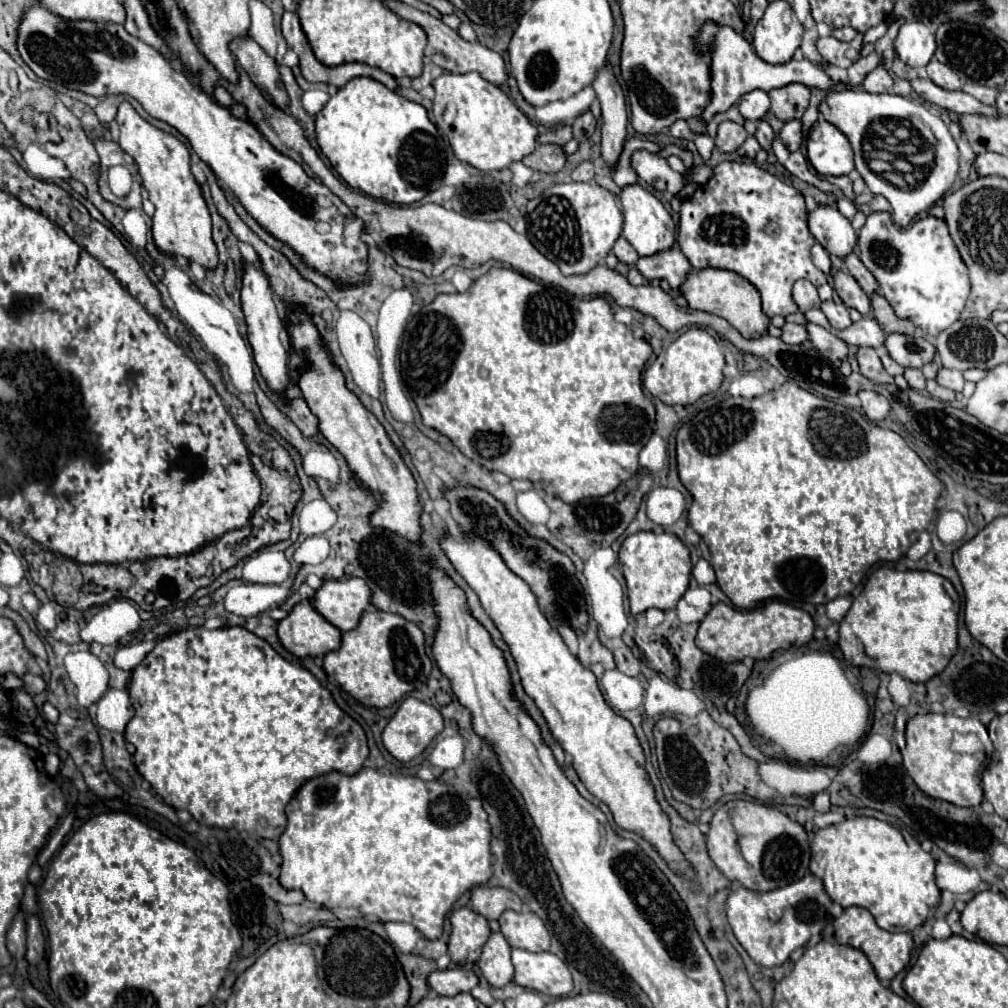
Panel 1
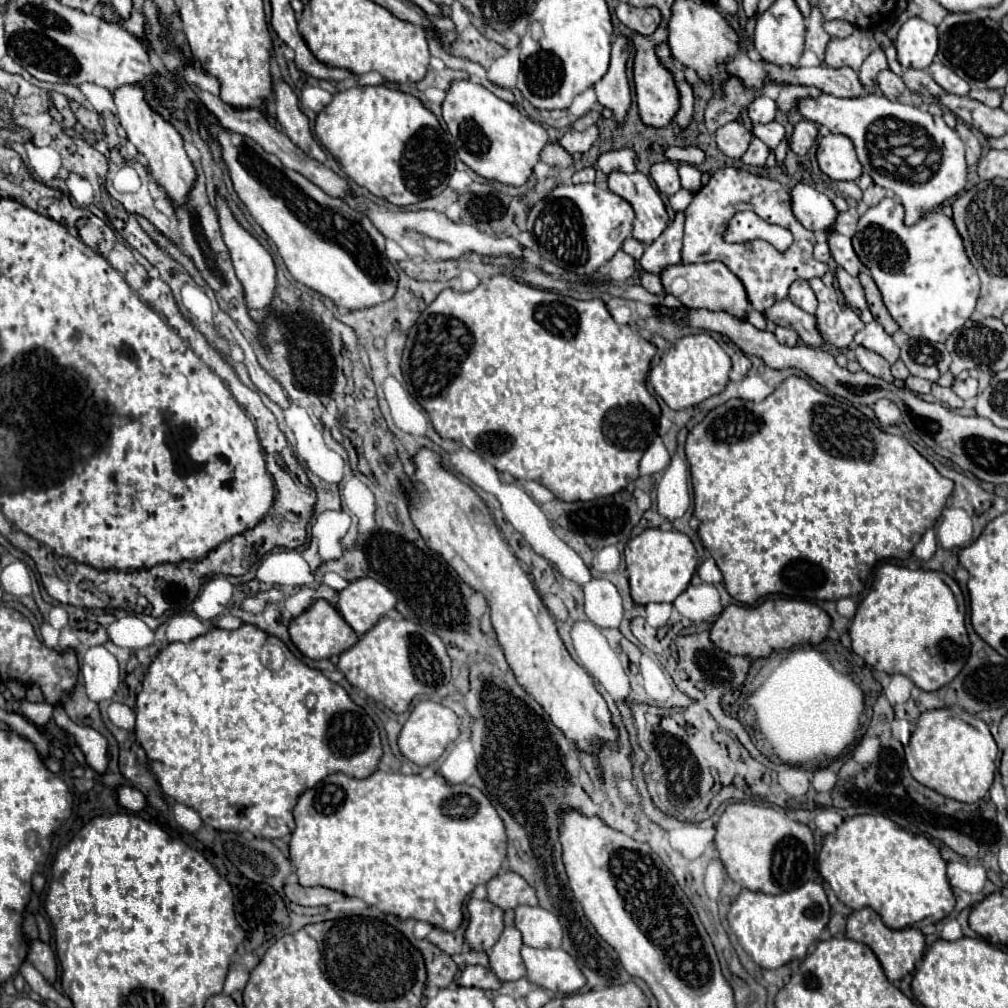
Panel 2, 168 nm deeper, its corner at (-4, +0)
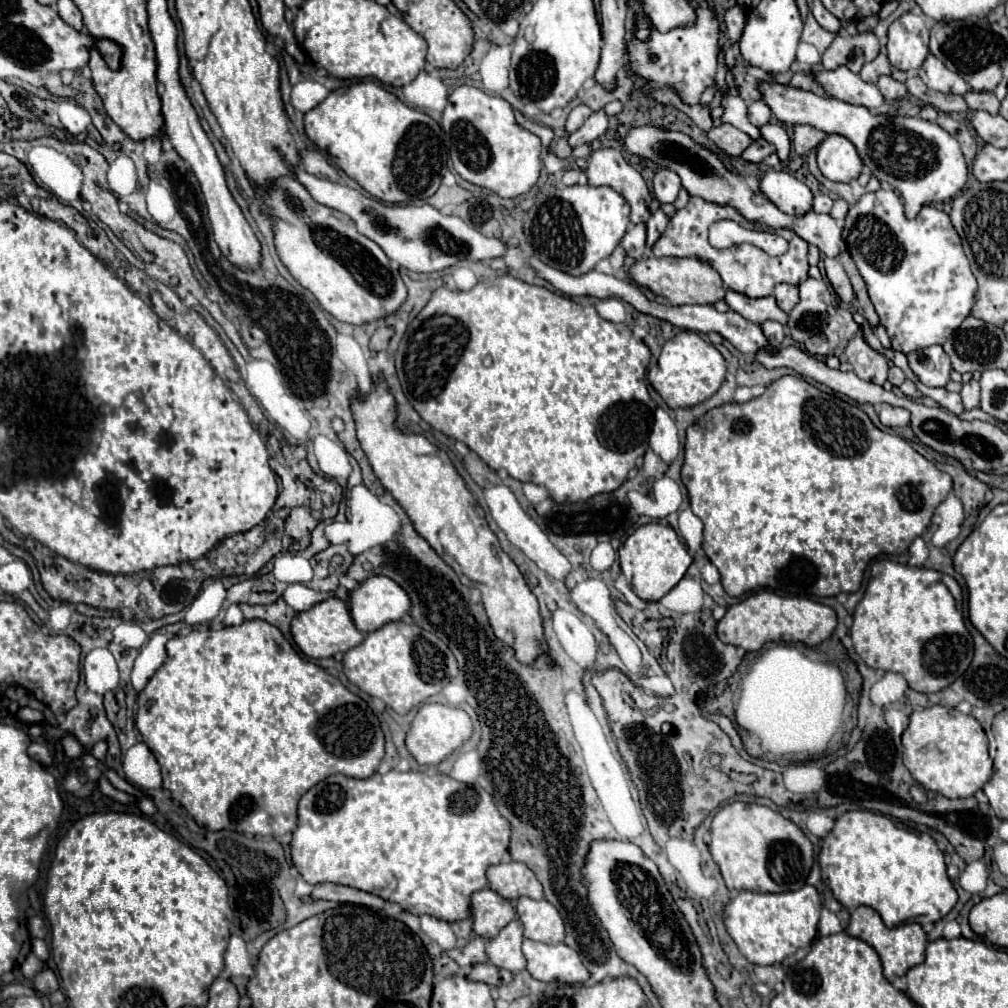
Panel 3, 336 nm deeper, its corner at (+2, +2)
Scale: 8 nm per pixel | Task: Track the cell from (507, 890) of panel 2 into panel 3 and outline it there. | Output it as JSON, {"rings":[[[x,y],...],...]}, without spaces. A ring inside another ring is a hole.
{"rings":[[[500,862],[490,866],[486,872],[488,886],[506,900],[516,900],[528,896],[532,900],[542,900],[544,892],[534,872],[522,862]]]}

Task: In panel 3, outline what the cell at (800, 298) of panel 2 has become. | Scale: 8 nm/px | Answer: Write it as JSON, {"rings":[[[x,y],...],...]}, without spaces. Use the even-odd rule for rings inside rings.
{"rings":[[[778,284],[776,286],[776,302],[782,310],[790,312],[798,302],[798,286],[792,286],[792,284]]]}

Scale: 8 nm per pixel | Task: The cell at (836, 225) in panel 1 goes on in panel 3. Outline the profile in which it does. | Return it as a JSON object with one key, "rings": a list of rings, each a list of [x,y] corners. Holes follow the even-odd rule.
{"rings":[[[768,170],[760,180],[760,190],[784,214],[804,216],[812,210],[814,196],[812,196],[810,188],[784,170],[780,170],[780,172]]]}

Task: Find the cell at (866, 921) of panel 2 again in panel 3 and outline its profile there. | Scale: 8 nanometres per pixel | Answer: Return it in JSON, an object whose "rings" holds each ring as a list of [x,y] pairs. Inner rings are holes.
{"rings":[[[860,906],[850,914],[850,924],[846,928],[846,932],[854,938],[864,940],[866,944],[870,944],[880,960],[882,960],[882,968],[884,968],[884,976],[894,982],[894,978],[904,976],[912,966],[918,966],[924,962],[924,948],[926,948],[926,934],[922,930],[920,924],[910,922],[910,924],[900,924],[896,928],[888,928],[884,926],[880,914],[870,908],[870,906]]]}

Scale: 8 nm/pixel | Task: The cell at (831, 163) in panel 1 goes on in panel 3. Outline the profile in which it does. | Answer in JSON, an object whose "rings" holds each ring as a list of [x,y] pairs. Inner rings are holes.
{"rings":[[[830,134],[818,146],[818,168],[832,182],[850,182],[860,176],[862,160],[848,138]]]}

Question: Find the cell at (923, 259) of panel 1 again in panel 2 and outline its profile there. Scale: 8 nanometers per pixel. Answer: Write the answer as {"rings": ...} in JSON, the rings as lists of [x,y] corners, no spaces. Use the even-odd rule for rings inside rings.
{"rings":[[[886,196],[860,216],[852,246],[870,270],[890,316],[908,338],[946,342],[972,316],[980,280],[946,214],[928,212],[914,226],[906,226],[902,204]]]}

